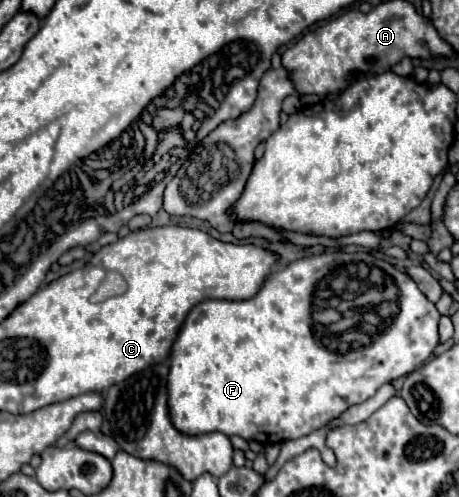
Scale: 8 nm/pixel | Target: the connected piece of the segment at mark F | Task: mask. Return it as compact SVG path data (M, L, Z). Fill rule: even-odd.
M326 252L286 264L272 272L258 294L248 300L204 300L190 310L170 354L168 408L176 430L188 436L222 432L260 444L296 440L330 424L350 406L366 402L382 384L410 374L430 358L438 346L440 314L416 282L406 272L368 252L342 252L342 262L344 258L358 258L358 282L364 290L374 290L374 308L366 308L366 332L342 332L340 340L332 334L334 340L328 346L310 318L312 290L320 278L340 264L338 254Z

